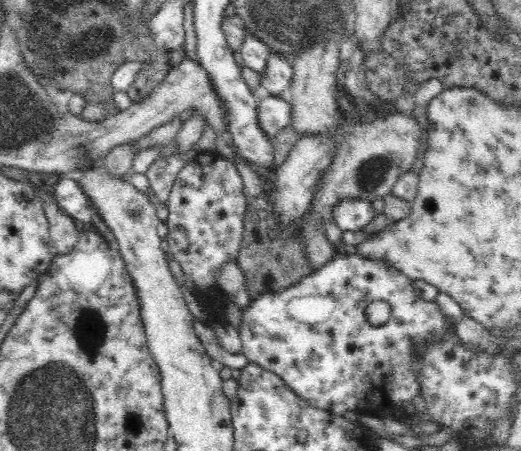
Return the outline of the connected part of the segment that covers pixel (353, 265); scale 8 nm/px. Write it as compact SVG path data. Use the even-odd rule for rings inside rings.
M335 253L331 258L331 261L325 263L316 269L312 274L307 275L303 281L298 281L291 287L284 289L280 292L265 293L259 295L257 299L253 299L249 303L249 307L242 313L242 320L238 327L240 339L242 341L241 352L247 357L251 363L256 363L264 369L275 373L289 389L292 389L297 395L306 399L313 407L319 409L329 410L333 415L342 415L346 411L355 411L358 415L364 416L367 420L380 422L383 416L392 415L397 419L404 421L408 415L400 408L403 403L411 403L413 399L420 395L421 384L419 380L421 378L421 358L417 358L413 351L415 351L415 345L423 343L423 341L439 341L441 339L441 333L443 329L450 326L446 316L443 315L439 304L436 301L425 301L421 299L415 292L412 284L412 279L409 279L404 273L401 273L396 267L393 267L388 261L382 259L365 258L359 254L349 253ZM371 301L385 301L391 306L391 315L380 326L369 325L367 321L367 314L365 309Z

